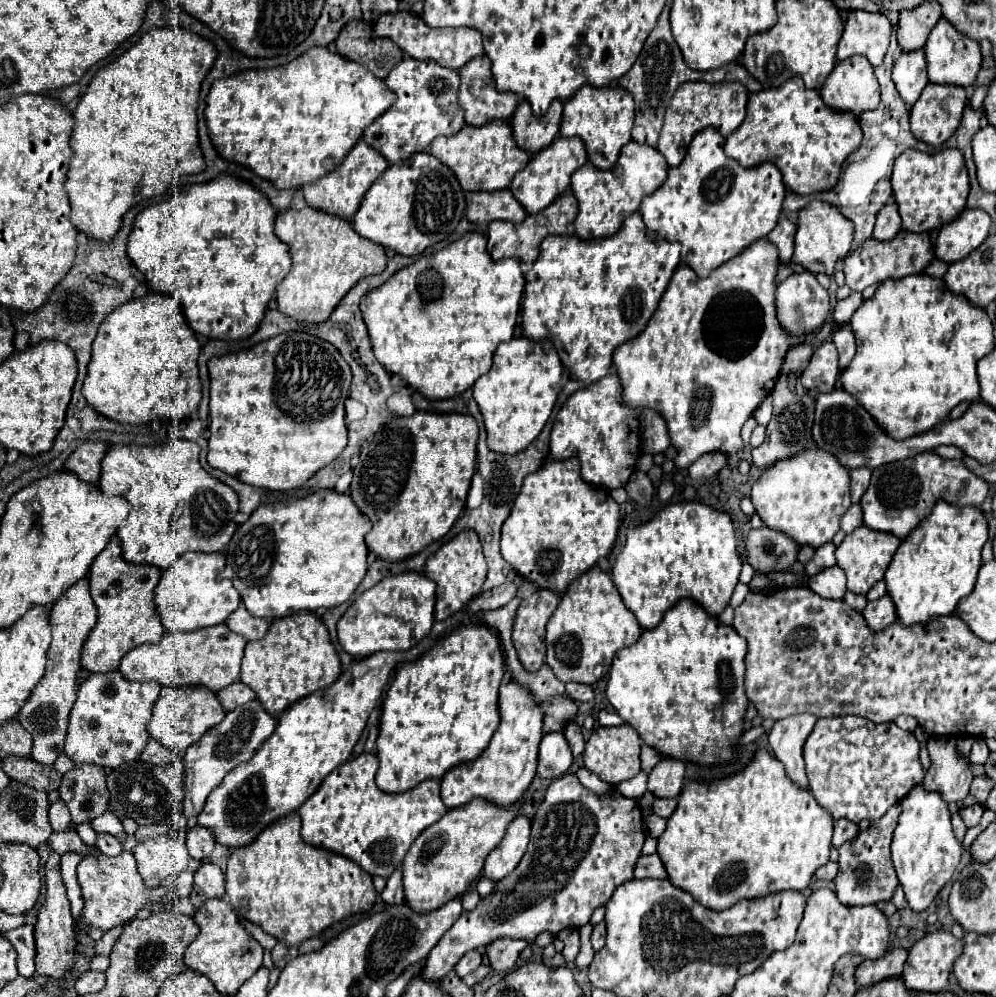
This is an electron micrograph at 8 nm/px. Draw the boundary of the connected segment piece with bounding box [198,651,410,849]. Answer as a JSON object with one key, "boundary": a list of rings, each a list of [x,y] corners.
{"boundary":[[[410,651],[408,653],[374,653],[372,657],[364,657],[364,661],[352,661],[350,669],[346,669],[330,687],[320,689],[320,691],[296,701],[294,705],[290,705],[278,717],[278,725],[276,725],[274,733],[260,745],[260,749],[252,755],[252,759],[246,763],[240,763],[236,769],[232,769],[232,773],[228,773],[226,779],[222,781],[222,785],[208,795],[206,805],[204,805],[202,813],[198,815],[198,825],[208,827],[210,831],[214,831],[214,837],[218,843],[234,849],[234,847],[252,843],[266,825],[288,815],[290,811],[296,811],[318,789],[322,779],[332,769],[336,769],[338,765],[342,765],[344,761],[350,759],[354,745],[356,745],[358,737],[362,735],[372,709],[376,707],[376,703],[382,697],[382,691],[388,683],[392,669],[402,659],[408,659],[408,655],[410,655]]]}

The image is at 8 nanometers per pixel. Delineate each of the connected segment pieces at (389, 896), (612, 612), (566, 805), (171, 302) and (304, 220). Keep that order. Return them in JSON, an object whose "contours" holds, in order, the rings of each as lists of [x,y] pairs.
{"contours":[[[[396,869],[390,877],[388,883],[384,887],[384,891],[380,893],[382,899],[392,905],[392,903],[404,903],[404,885],[402,885],[402,871]]],[[[592,567],[568,585],[560,597],[560,605],[548,621],[546,663],[564,683],[576,681],[592,685],[610,671],[614,653],[626,645],[636,643],[640,633],[640,623],[624,605],[610,575],[598,567]]],[[[564,775],[554,779],[546,789],[544,801],[532,821],[530,845],[520,865],[506,879],[496,883],[494,891],[482,897],[476,909],[464,911],[456,925],[452,925],[452,929],[444,933],[440,945],[436,945],[432,953],[428,953],[424,977],[428,977],[430,981],[440,981],[448,971],[454,969],[454,965],[466,951],[486,947],[502,937],[524,939],[532,943],[542,931],[550,931],[556,935],[562,929],[586,925],[594,909],[604,905],[618,885],[634,879],[634,865],[642,855],[644,839],[646,833],[640,807],[636,803],[628,803],[622,793],[610,791],[606,795],[596,795],[588,791],[576,775]]],[[[148,291],[142,299],[132,299],[128,305],[114,309],[100,325],[100,333],[92,343],[92,359],[88,375],[82,385],[86,401],[104,417],[122,423],[150,423],[158,419],[182,421],[198,409],[200,403],[200,375],[198,375],[200,341],[192,333],[180,305],[172,295]]],[[[288,207],[278,213],[274,233],[290,245],[294,261],[290,273],[276,287],[276,301],[278,309],[296,321],[326,321],[338,301],[356,285],[358,279],[382,273],[386,267],[386,249],[382,245],[374,245],[374,241],[358,235],[350,221],[314,207]]]]}

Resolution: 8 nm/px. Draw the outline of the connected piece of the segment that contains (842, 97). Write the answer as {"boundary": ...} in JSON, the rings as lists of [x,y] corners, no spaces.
{"boundary":[[[860,55],[838,61],[824,81],[820,95],[824,103],[836,111],[852,111],[854,115],[860,115],[868,109],[876,109],[880,103],[880,87],[874,67]]]}

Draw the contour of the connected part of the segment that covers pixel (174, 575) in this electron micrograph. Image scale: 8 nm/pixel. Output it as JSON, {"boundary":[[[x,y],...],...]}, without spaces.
{"boundary":[[[184,553],[176,559],[176,565],[166,569],[160,583],[154,589],[154,601],[160,611],[164,629],[184,633],[202,627],[220,625],[226,617],[238,609],[240,593],[228,579],[216,579],[226,567],[226,557],[222,553]]]}

